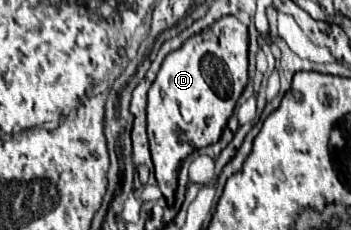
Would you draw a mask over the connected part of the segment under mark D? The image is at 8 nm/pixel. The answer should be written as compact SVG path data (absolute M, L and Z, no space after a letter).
M224 16L192 38L188 38L182 48L170 52L160 66L156 80L148 90L148 138L150 152L156 166L158 188L164 194L168 206L174 206L174 194L178 186L178 170L188 154L208 144L220 140L234 106L248 84L248 28L240 24L234 16Z

